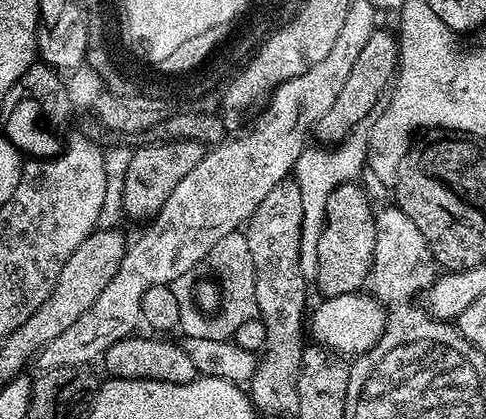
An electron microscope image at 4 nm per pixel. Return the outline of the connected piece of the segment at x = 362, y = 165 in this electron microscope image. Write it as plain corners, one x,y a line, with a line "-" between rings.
363,124
352,128
343,142
331,145
329,148
313,150
307,148
299,156
296,167
296,181
299,186
300,196
303,197
303,224
302,239
300,240
299,264
302,276
307,280
317,279
318,276
318,241
320,232
324,228
326,219
326,205
328,196
340,184
355,181
357,175
367,169
366,157
368,156
368,140
372,136
372,128
369,124

